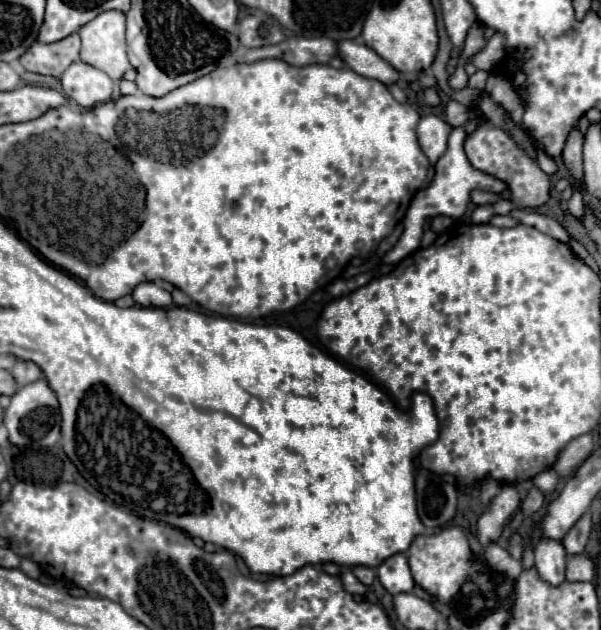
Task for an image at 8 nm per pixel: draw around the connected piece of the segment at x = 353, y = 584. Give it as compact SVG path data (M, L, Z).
M345 571L345 573L341 575L341 581L343 581L343 587L345 587L349 593L353 593L353 595L363 595L363 593L367 593L367 587L365 587L351 571Z

